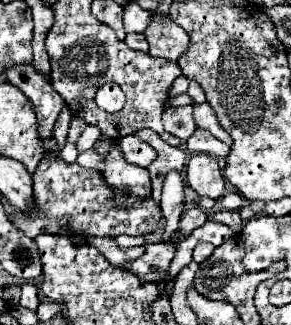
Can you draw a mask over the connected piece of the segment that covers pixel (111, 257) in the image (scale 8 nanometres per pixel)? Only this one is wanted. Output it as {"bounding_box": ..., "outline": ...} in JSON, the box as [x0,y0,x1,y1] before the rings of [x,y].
{"bounding_box":[96,237,144,267],"outline":[[[104,237],[106,243],[98,243],[96,247],[100,249],[100,253],[116,267],[120,267],[124,261],[132,261],[136,257],[140,257],[144,253],[144,247],[132,247],[132,249],[122,249],[118,247],[110,237]]]}

